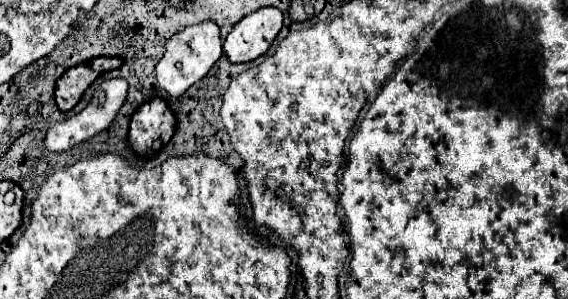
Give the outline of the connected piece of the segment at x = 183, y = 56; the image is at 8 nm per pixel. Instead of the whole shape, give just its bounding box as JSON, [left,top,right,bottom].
[155,21,223,97]

